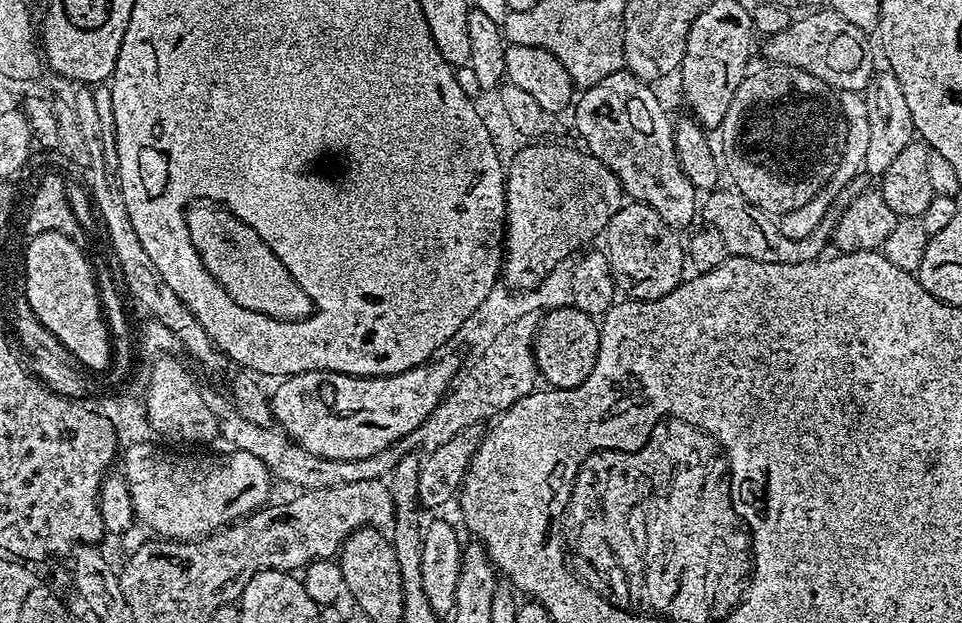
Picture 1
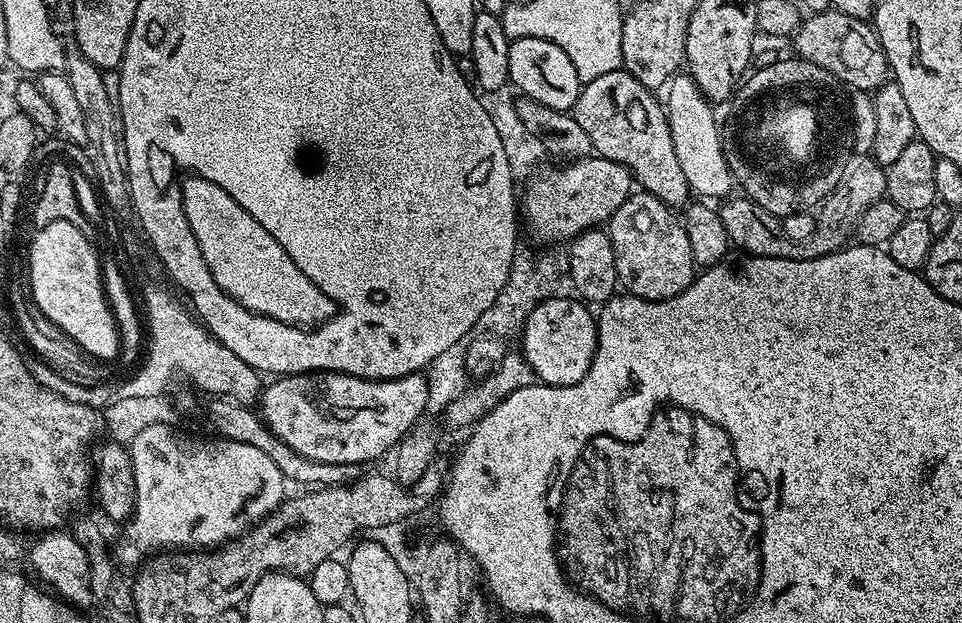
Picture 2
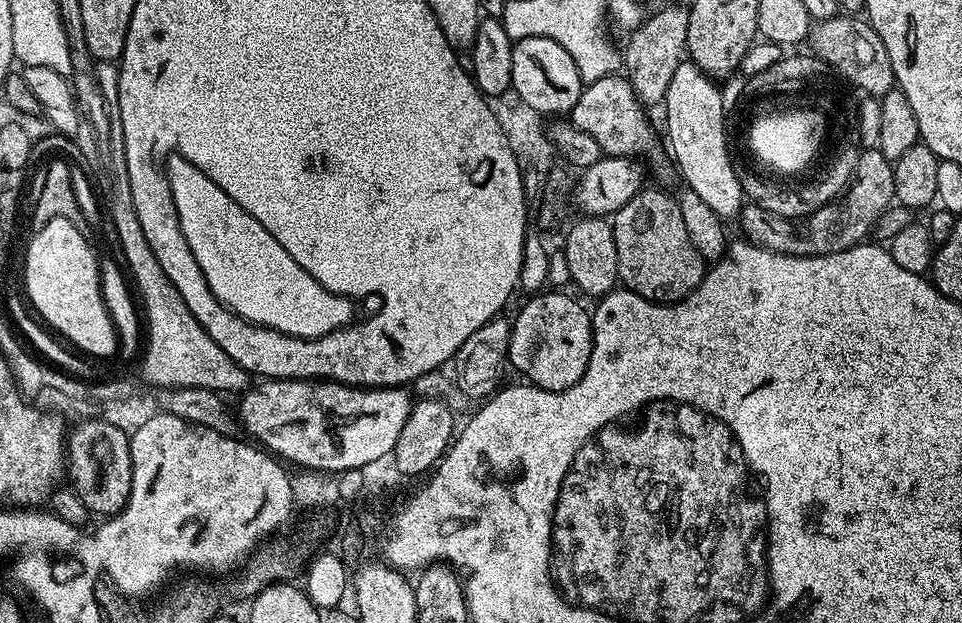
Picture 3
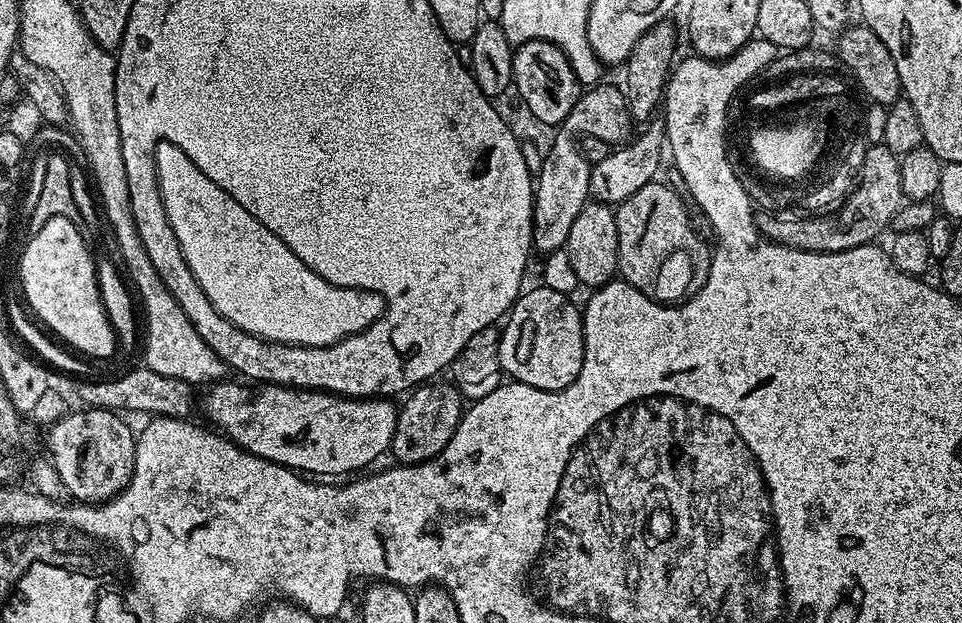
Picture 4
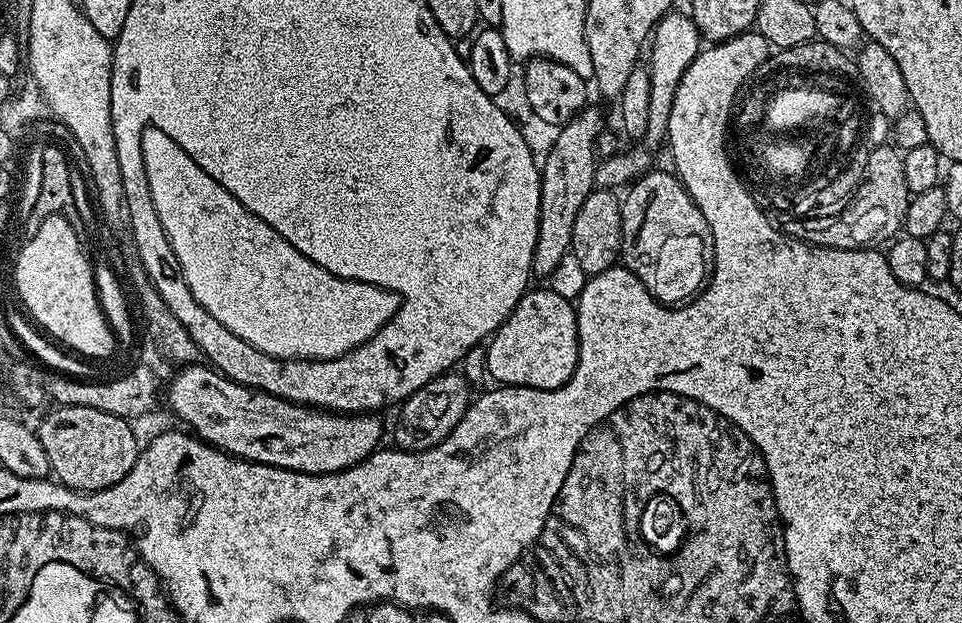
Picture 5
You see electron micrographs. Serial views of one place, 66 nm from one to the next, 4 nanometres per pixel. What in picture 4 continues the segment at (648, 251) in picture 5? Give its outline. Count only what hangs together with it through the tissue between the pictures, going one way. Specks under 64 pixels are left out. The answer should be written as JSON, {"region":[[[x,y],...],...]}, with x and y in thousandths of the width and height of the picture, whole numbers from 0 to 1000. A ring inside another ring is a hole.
{"region":[[[679,292],[667,299],[663,311],[655,311],[646,327],[639,329],[640,368],[642,369],[642,425],[643,441],[655,459],[659,459],[667,472],[683,485],[707,485],[712,480],[736,445],[738,398],[719,368],[719,353],[715,348],[716,329],[712,316],[702,308],[694,295]]]}

